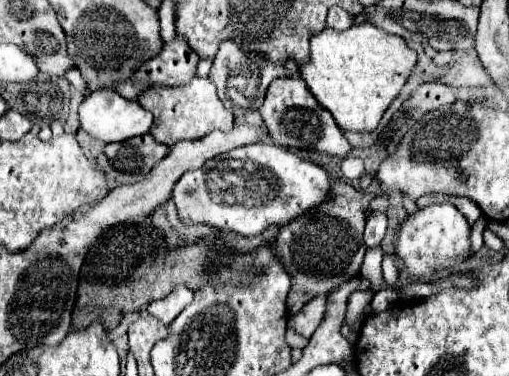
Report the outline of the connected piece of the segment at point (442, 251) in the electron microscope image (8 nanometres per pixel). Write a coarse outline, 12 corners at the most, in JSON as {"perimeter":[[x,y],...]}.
{"perimeter":[[451,203],[405,213],[395,233],[399,283],[391,309],[403,283],[429,281],[471,257],[471,225]]}

